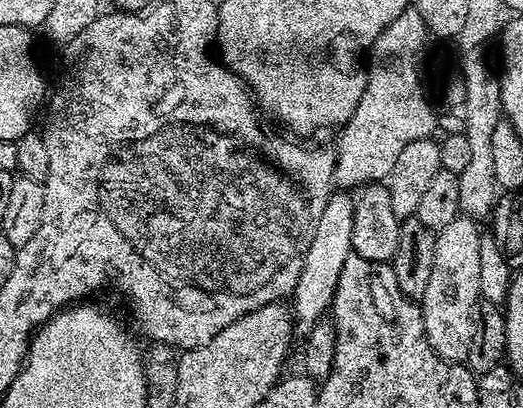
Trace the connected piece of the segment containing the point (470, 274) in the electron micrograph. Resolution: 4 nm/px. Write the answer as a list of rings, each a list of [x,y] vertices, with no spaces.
[[[462,214],[455,217],[449,226],[438,229],[435,238],[435,253],[433,254],[433,275],[429,278],[429,286],[421,301],[423,309],[423,321],[425,322],[425,334],[429,338],[429,346],[448,364],[463,364],[469,354],[469,345],[473,343],[473,326],[475,325],[475,313],[481,299],[480,285],[480,247],[481,230],[474,219]]]

